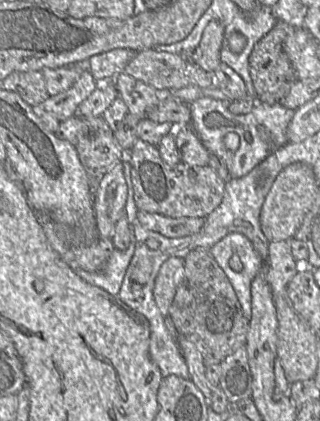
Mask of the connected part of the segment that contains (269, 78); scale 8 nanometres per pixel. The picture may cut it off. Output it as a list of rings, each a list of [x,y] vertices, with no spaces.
[[[278,21],[275,27],[254,46],[249,56],[249,72],[252,79],[255,100],[259,103],[275,105],[281,103],[291,87],[298,81],[296,70],[284,51],[284,42],[294,28],[286,22]]]

